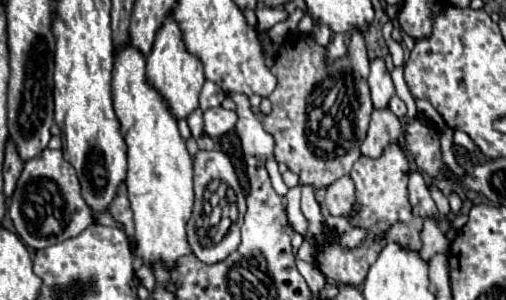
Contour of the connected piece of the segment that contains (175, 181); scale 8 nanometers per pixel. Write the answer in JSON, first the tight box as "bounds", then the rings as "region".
{"bounds":[111,43,193,267],"region":[[[131,43],[119,47],[113,55],[111,75],[113,107],[127,143],[129,167],[125,183],[135,219],[135,255],[145,259],[147,265],[161,259],[173,267],[179,257],[191,253],[185,225],[193,209],[193,159],[185,149],[167,101],[147,81],[145,55]]]}

